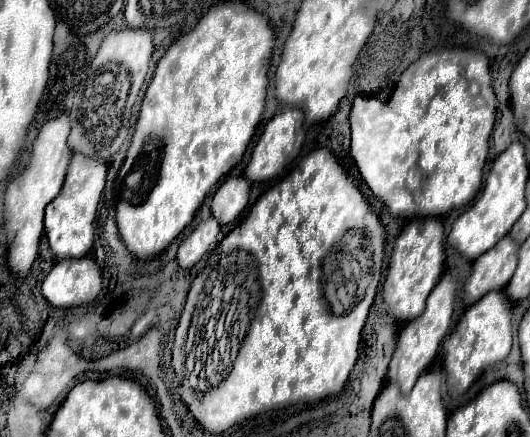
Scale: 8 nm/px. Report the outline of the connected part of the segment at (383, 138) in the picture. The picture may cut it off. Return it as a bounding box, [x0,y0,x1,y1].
[351,49,497,217]

